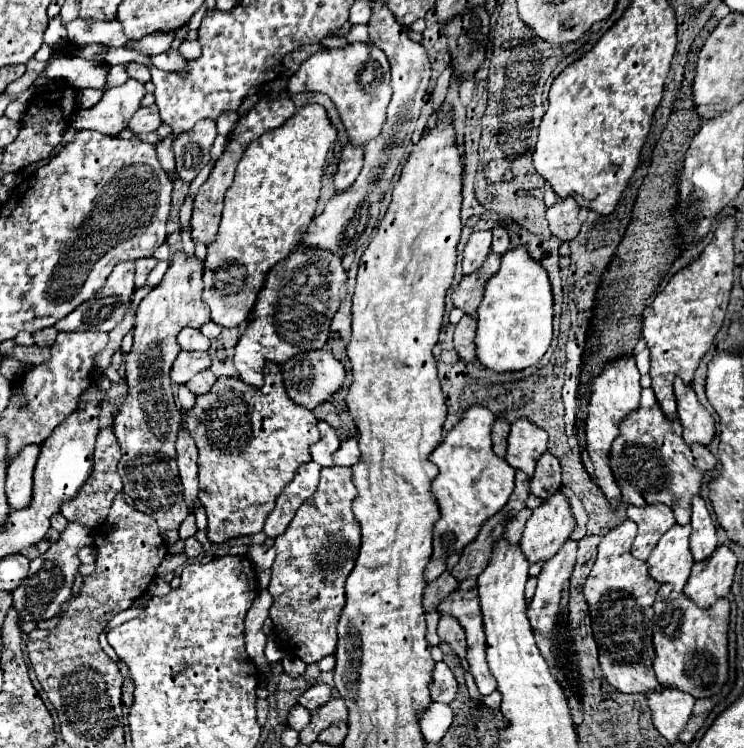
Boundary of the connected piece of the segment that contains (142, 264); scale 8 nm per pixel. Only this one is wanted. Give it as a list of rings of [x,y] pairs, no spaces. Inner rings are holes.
[[[148,257],[148,259],[138,259],[136,261],[136,289],[144,287],[146,281],[148,281],[148,275],[150,271],[156,267],[156,259],[154,257]]]

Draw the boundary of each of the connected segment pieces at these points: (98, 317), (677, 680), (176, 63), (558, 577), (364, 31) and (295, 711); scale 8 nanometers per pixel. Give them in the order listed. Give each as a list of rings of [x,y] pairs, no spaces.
[[[132,261],[118,263],[110,273],[110,277],[106,279],[104,287],[88,303],[80,305],[76,311],[72,311],[72,315],[60,319],[54,327],[58,331],[110,331],[122,321],[130,305],[132,293],[134,293],[134,263]]]
[[[662,585],[654,603],[654,671],[658,683],[690,693],[694,699],[716,695],[728,681],[728,623],[728,599],[718,599],[714,607],[700,609],[682,591],[676,593]]]
[[[166,51],[166,53],[154,55],[152,63],[162,71],[172,71],[172,73],[186,71],[186,65],[188,65],[188,61],[178,51]]]
[[[568,539],[560,547],[560,551],[550,561],[544,563],[542,573],[538,577],[536,595],[528,605],[528,619],[532,629],[542,635],[552,635],[558,617],[558,603],[562,597],[562,589],[574,569],[576,549],[578,549],[576,541]]]
[[[352,25],[352,27],[350,27],[350,33],[348,33],[346,37],[346,41],[348,41],[348,43],[371,43],[370,37],[368,37],[368,27],[366,27],[366,25]]]
[[[294,705],[288,713],[288,727],[294,731],[302,731],[308,723],[310,723],[311,714],[308,709],[304,709],[302,705]]]

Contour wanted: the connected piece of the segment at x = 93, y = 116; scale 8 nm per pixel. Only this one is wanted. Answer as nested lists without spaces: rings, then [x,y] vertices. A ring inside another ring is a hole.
[[[128,79],[120,87],[104,91],[104,97],[92,109],[76,109],[70,119],[70,127],[94,129],[104,135],[116,137],[130,123],[130,117],[140,109],[140,101],[146,95],[146,89],[140,81]]]

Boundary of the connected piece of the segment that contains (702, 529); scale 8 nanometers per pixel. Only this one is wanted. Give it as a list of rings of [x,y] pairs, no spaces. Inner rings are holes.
[[[698,495],[692,499],[692,535],[690,535],[690,551],[694,561],[704,561],[712,551],[716,551],[716,525],[712,521],[710,511],[706,509],[704,499]]]

